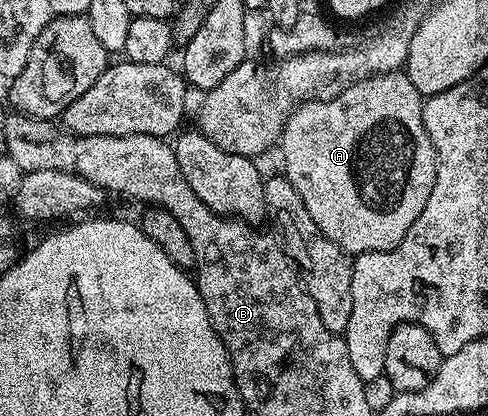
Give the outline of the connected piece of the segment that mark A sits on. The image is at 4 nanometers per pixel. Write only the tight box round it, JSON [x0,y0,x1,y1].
[279,70,437,257]

